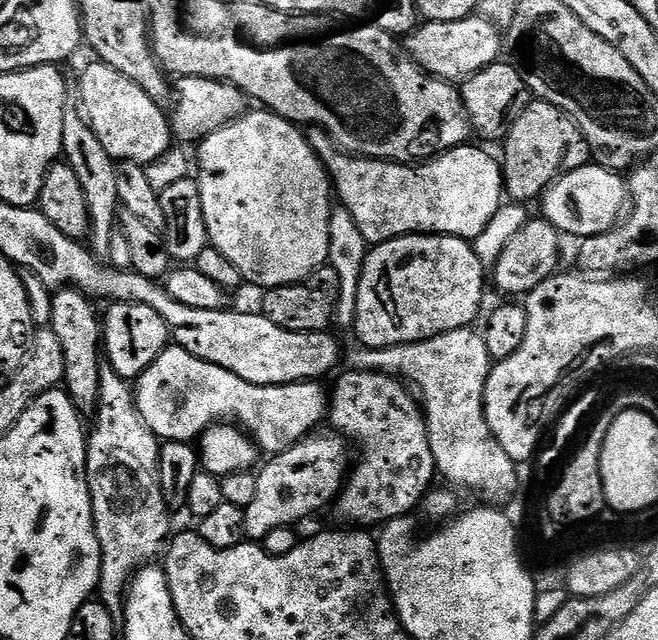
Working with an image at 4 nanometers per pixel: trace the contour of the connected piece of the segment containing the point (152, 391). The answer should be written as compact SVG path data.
M169 346L135 381L136 405L146 426L161 441L195 441L213 424L235 421L252 437L261 453L275 454L293 448L313 431L315 424L325 423L330 412L330 396L323 383L301 382L258 386L199 360L179 346Z

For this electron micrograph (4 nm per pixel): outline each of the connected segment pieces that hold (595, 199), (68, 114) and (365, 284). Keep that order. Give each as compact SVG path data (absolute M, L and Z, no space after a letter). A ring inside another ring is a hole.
M590 162L578 170L561 176L544 191L542 216L565 237L597 236L616 227L618 221L625 215L629 200L628 186L621 173L604 168L601 164Z
M69 106L64 111L62 122L62 156L67 164L78 174L78 182L82 182L82 194L86 194L86 206L90 210L90 222L92 230L90 233L90 248L93 253L101 254L112 244L112 235L118 232L118 209L120 199L118 198L118 164L110 154L98 142L98 134L89 126L84 119L84 113L79 107Z
M413 234L410 236L400 236L397 240L388 240L385 244L377 244L369 251L364 269L360 275L360 285L358 286L358 302L356 303L356 322L354 333L361 345L366 348L393 348L399 344L416 344L419 340L429 340L435 336L446 334L450 330L467 328L475 325L476 315L480 312L480 307L484 304L484 265L478 258L475 247L469 241L457 236L446 236L443 234Z

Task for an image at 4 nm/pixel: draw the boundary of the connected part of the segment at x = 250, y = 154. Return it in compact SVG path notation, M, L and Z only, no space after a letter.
M267 110L256 111L260 112L249 111L232 124L226 125L222 130L218 130L207 136L206 139L199 141L200 176L198 175L198 183L202 194L202 214L206 222L211 247L222 250L222 254L226 254L226 258L230 258L230 262L234 262L234 266L238 266L238 270L244 275L245 281L249 285L251 283L257 284L260 290L267 290L302 282L308 276L314 275L319 268L328 264L330 218L334 207L334 189L332 187L332 177L329 176L327 168L320 161L320 155L312 149L312 144L305 133L292 121L284 120L274 112Z

